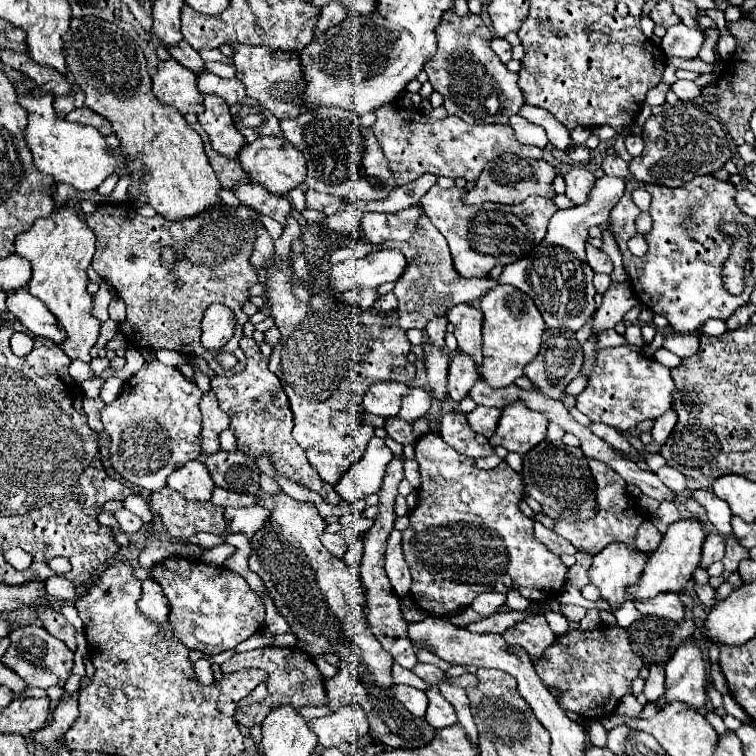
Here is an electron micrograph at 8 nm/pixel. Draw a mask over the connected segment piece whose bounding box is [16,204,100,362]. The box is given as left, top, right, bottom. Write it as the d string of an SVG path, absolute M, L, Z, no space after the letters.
M62 204L48 218L38 218L28 232L16 236L16 254L28 258L32 264L32 280L28 282L28 292L40 298L58 318L60 326L68 332L68 338L64 344L60 344L60 348L72 360L80 358L84 362L92 360L90 348L100 336L100 320L90 316L92 296L86 290L86 270L94 256L94 244L94 232L78 216L78 210L68 204Z

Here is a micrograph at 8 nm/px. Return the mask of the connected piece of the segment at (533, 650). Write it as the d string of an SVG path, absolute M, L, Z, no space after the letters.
M530 616L506 632L510 646L522 646L530 654L530 660L538 660L542 652L556 640L544 616Z

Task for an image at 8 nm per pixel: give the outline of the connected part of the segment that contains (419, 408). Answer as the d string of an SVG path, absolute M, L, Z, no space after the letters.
M410 388L410 392L402 400L402 410L400 410L398 418L412 424L412 422L416 422L418 418L422 418L428 412L430 404L432 404L432 396L430 396L428 390Z

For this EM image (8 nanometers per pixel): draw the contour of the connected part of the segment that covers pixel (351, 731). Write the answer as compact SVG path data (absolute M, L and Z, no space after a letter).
M358 704L342 706L328 716L308 720L308 726L318 736L318 742L324 748L338 746L342 742L354 744L368 734L368 720Z

